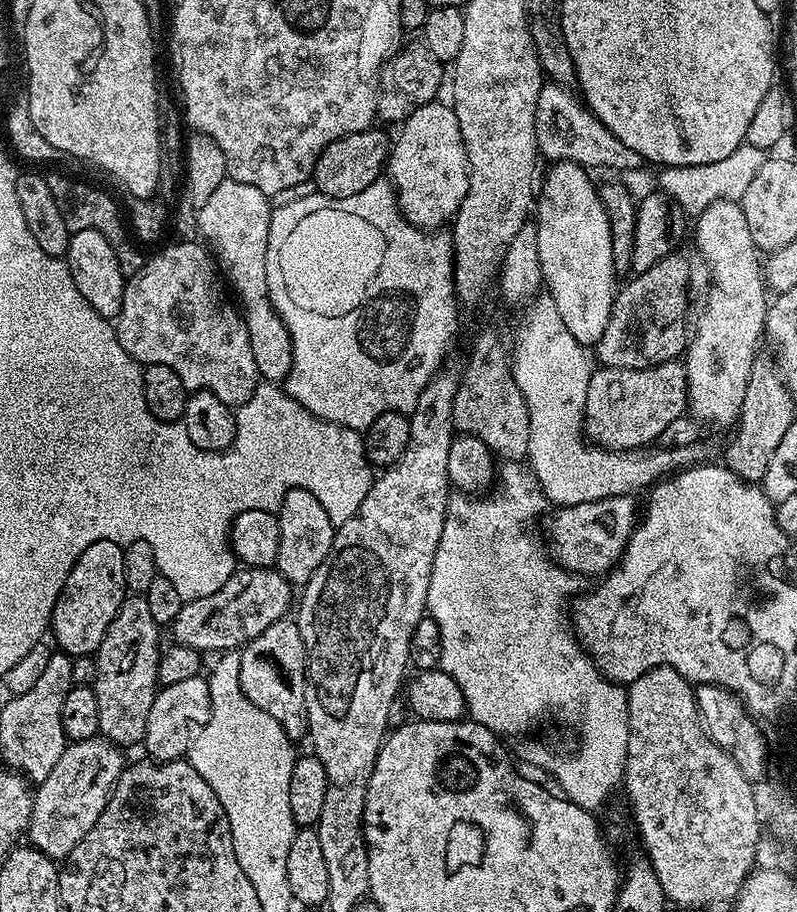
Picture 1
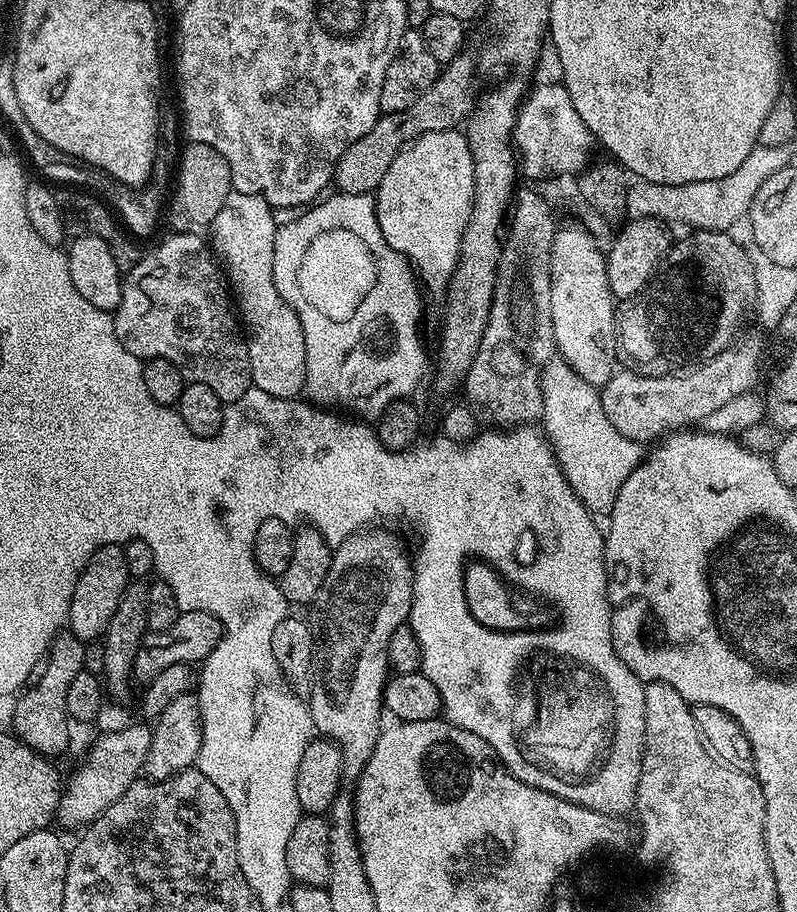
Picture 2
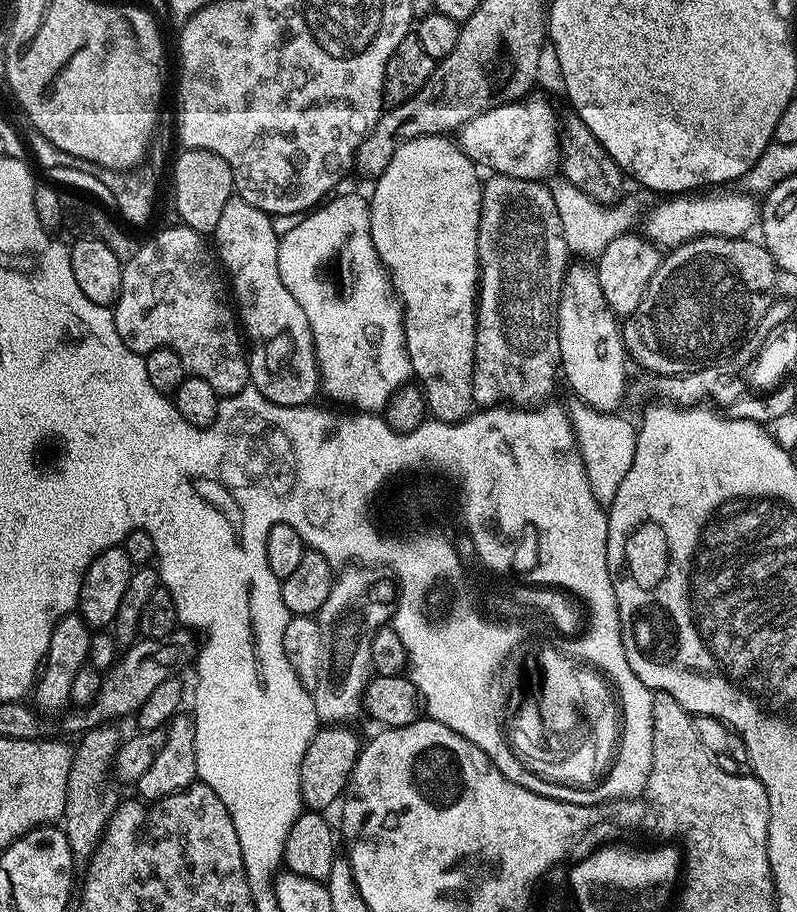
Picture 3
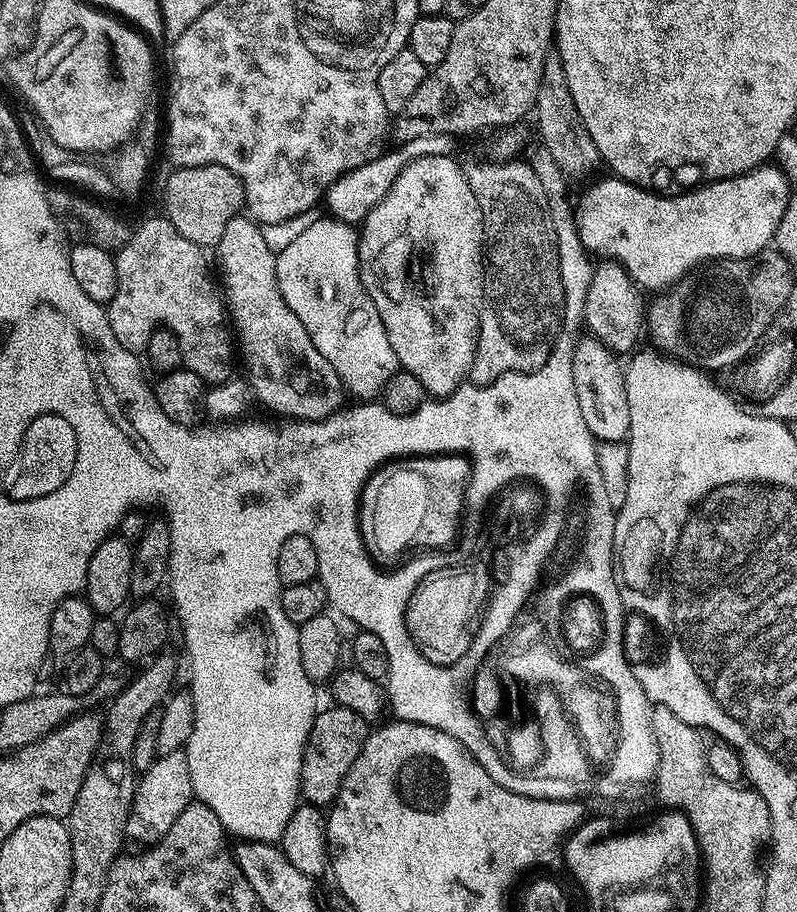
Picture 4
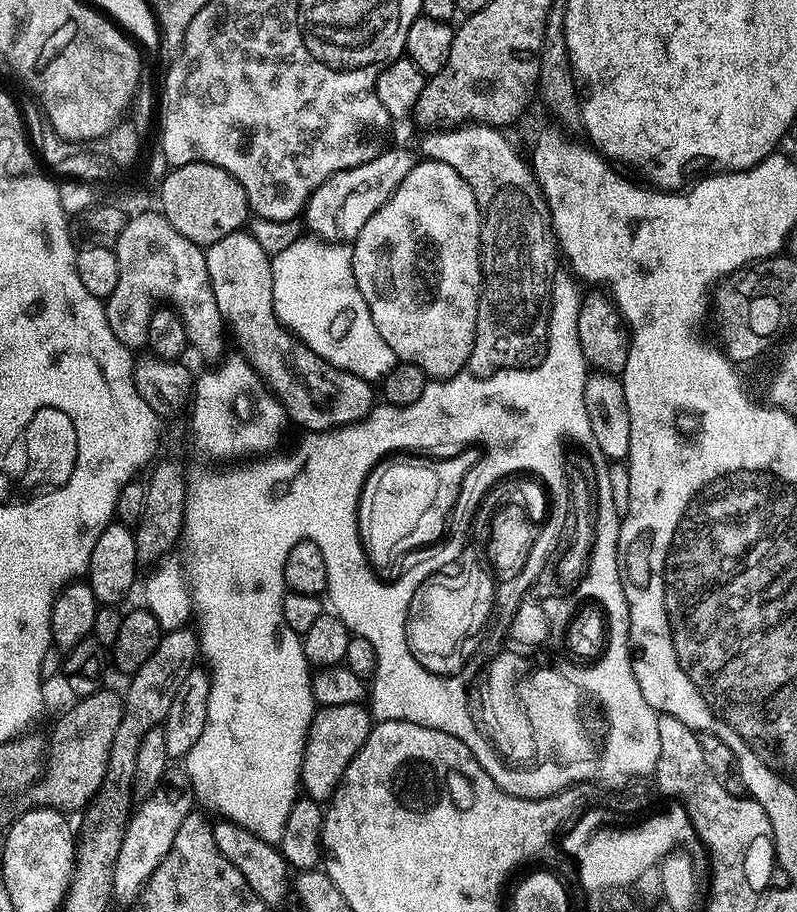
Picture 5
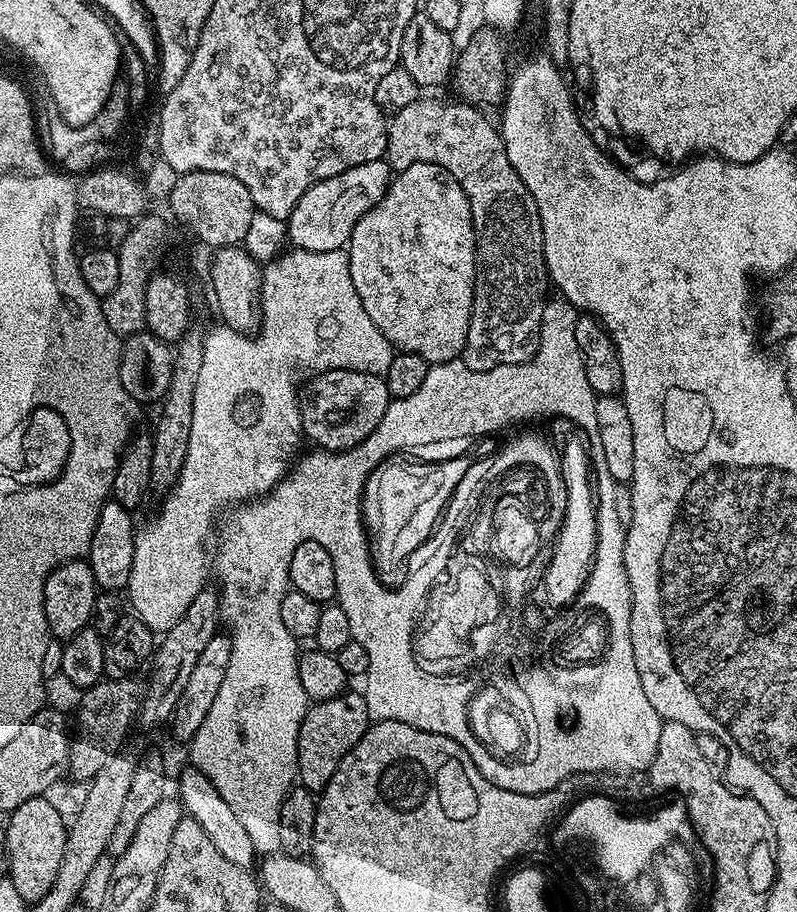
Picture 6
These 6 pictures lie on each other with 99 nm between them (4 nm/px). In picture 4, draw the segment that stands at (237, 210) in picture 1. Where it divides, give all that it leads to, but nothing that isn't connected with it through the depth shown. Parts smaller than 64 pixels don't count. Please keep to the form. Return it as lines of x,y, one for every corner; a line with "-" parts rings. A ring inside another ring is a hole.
241,214
230,218
220,243
215,245
214,252
220,255
220,272
224,275
222,292
226,297
226,308
230,313
230,324
238,341
238,352
244,355
244,364
252,375
252,388
256,396
269,408
269,413
280,418
293,420
321,420
337,411
345,403
346,389
338,378
334,366
314,346
306,326
298,322
298,314
286,306
282,298
276,273
277,253
272,252
268,240
264,237
265,229
247,215

